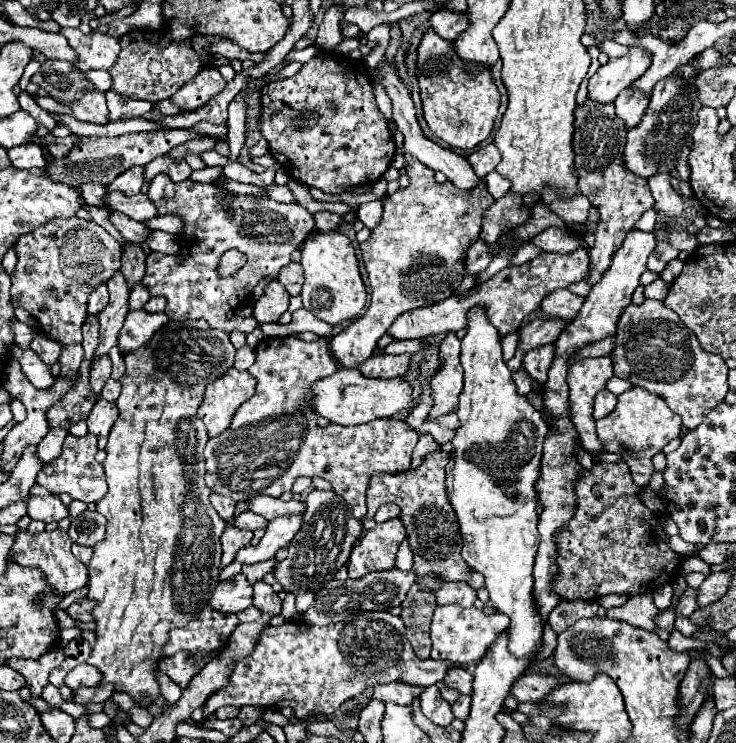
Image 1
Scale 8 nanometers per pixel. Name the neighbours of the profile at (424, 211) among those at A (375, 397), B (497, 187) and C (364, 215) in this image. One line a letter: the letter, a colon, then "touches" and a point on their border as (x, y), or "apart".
A: touches (350, 368)
B: touches (488, 191)
C: touches (381, 217)

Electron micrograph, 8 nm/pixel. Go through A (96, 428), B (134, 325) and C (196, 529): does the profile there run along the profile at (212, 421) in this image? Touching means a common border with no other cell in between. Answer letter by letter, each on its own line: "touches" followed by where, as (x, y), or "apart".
A: apart
B: apart
C: touches (203, 399)

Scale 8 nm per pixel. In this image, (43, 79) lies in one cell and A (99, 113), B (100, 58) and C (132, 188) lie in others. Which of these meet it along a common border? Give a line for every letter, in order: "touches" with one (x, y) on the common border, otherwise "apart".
A: touches (80, 92)
B: touches (76, 68)
C: apart

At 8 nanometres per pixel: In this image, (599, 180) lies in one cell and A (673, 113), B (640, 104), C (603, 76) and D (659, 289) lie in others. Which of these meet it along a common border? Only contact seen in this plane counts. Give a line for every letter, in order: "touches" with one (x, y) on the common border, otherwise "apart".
A: touches (622, 160)
B: touches (619, 117)
C: touches (598, 102)
D: apart

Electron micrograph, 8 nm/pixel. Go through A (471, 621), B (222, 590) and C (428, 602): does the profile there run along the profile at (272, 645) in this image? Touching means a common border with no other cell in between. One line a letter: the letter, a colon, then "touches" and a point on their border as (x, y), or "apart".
A: touches (444, 659)
B: apart
C: touches (410, 642)

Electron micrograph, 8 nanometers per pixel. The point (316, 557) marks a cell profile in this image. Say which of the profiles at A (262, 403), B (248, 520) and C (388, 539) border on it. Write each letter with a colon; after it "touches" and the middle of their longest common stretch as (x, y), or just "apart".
A: touches (347, 505)
B: apart
C: touches (349, 555)

